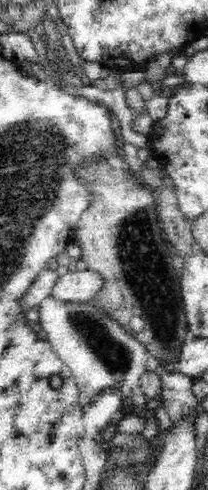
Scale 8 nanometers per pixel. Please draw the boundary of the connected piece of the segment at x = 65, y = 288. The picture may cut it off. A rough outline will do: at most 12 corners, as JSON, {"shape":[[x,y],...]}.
{"shape":[[90,270],[57,277],[51,296],[60,302],[90,301],[102,280]]}

